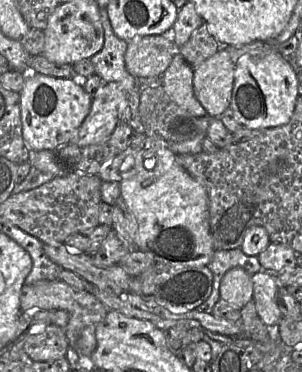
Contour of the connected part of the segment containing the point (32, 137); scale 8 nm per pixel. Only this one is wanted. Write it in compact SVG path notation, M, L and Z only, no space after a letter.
M32 73L26 78L20 93L22 135L31 151L52 150L70 143L90 112L92 96L82 86L82 80L56 78Z

